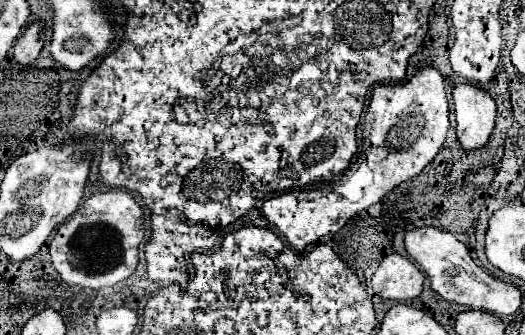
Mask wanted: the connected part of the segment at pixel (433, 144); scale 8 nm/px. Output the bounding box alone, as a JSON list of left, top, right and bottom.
[263,66,449,252]

